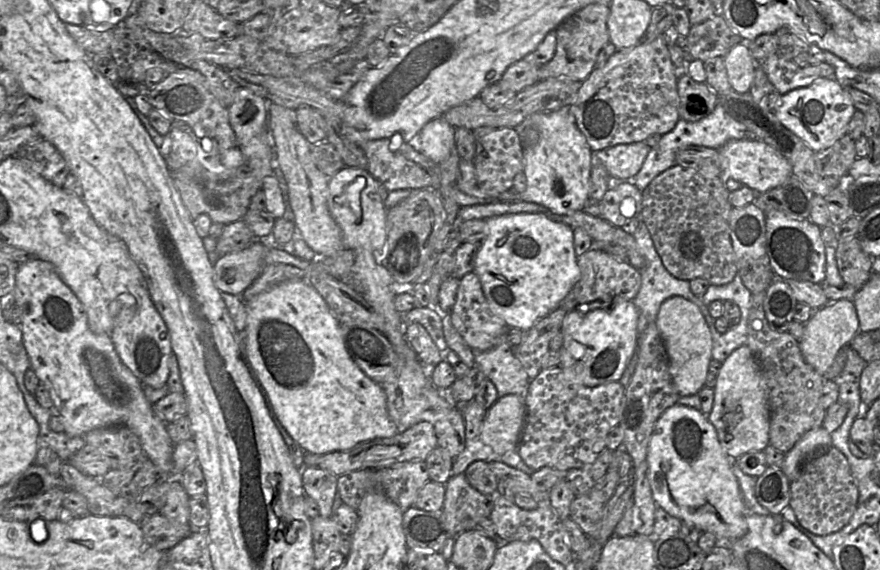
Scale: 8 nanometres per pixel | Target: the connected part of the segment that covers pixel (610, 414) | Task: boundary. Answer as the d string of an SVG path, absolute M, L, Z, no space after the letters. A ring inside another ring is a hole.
M560 367L543 369L531 380L525 399L526 416L517 451L522 460L535 471L543 467L559 470L588 469L606 448L610 430L619 425L625 403L625 388L620 382L587 387L566 379Z

